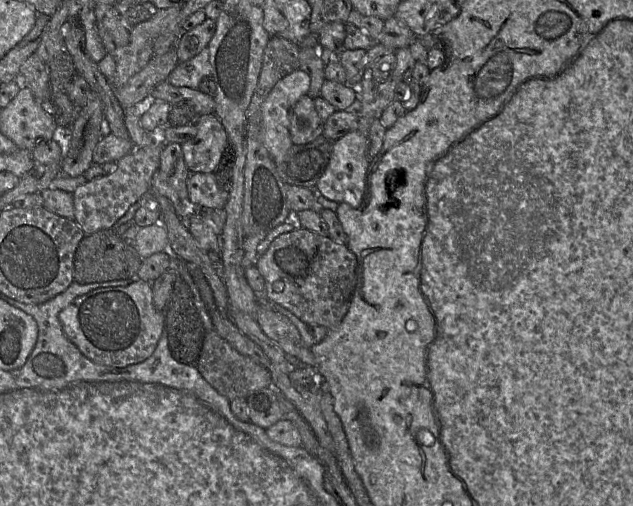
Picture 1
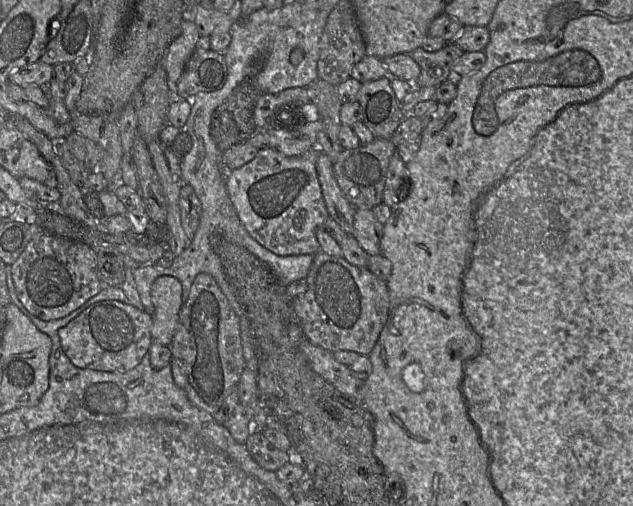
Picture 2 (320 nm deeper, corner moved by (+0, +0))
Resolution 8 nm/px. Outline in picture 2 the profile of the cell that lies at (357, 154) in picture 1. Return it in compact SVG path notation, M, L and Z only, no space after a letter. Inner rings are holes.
M356 209L353 223L353 237L370 255L381 254L380 241L383 235L383 224L374 216L372 210Z

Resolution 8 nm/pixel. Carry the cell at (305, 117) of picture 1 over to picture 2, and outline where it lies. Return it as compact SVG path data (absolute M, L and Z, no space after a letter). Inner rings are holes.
M323 152L316 160L317 175L323 199L329 216L348 234L353 236L353 223L356 208L341 191L333 172L333 163Z

